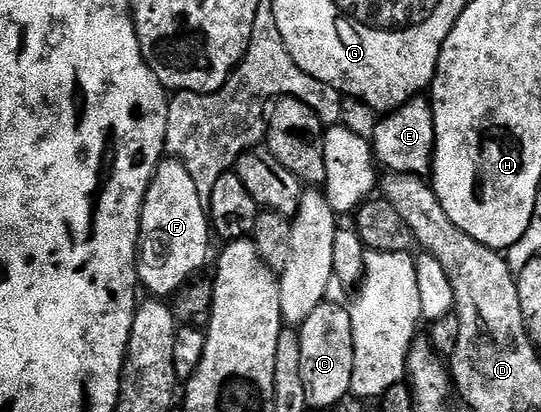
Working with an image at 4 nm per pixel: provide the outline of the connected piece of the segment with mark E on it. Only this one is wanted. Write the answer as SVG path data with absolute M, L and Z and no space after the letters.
M417 97L396 110L387 112L384 119L370 134L375 162L385 172L393 175L416 175L424 177L432 170L432 159L436 155L436 130L432 104L427 98Z

